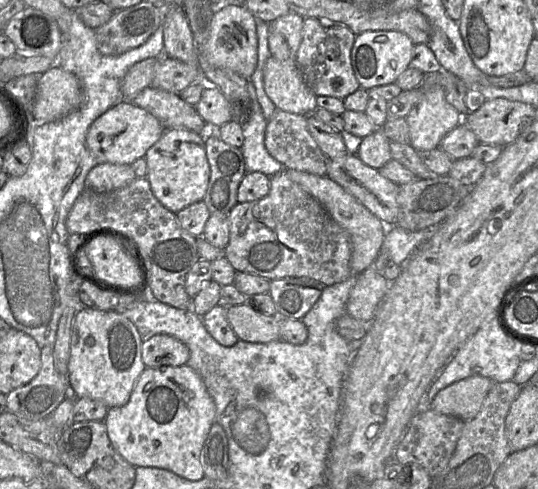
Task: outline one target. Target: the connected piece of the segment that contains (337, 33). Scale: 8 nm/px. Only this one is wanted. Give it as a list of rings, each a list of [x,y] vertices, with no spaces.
[[[304,18],[302,42],[294,58],[306,84],[317,96],[345,99],[360,88],[351,62],[355,37],[344,24],[318,18]]]

